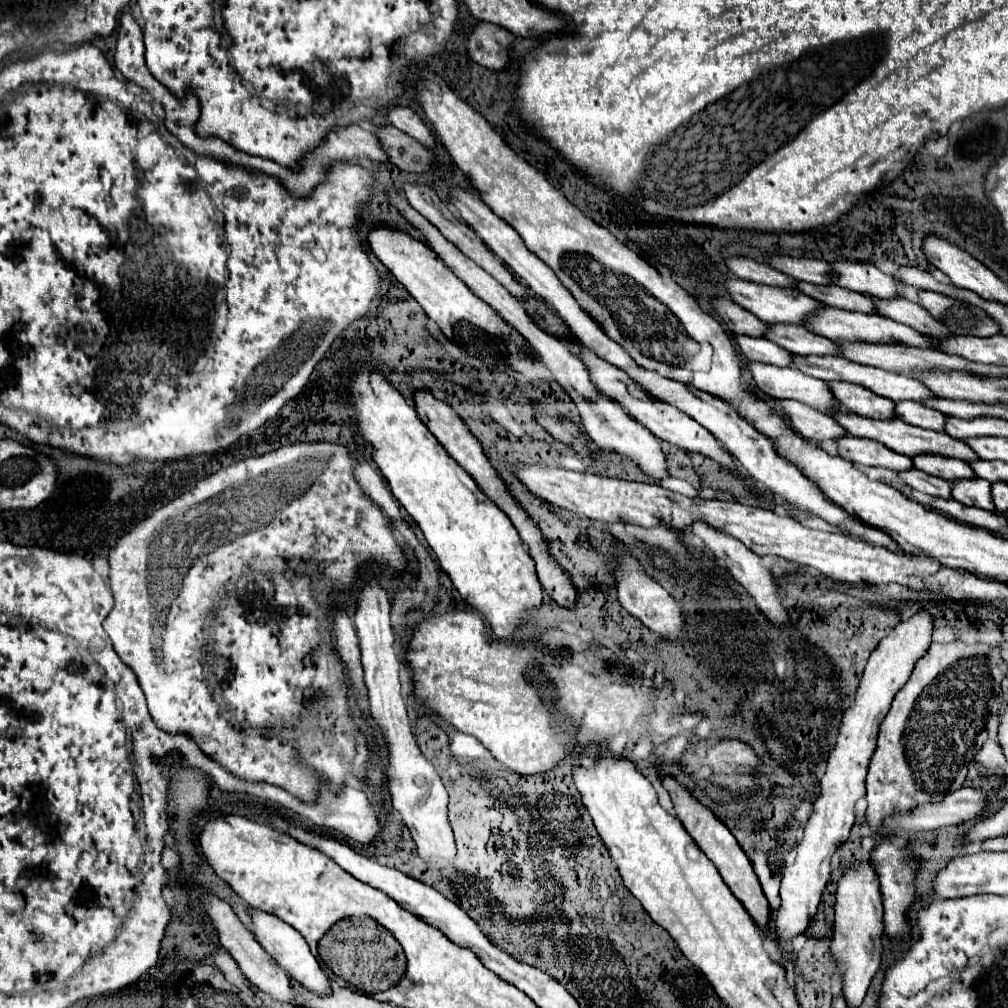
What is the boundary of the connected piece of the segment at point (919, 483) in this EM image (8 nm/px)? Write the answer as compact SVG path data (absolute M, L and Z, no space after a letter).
M910 468L910 472L898 472L898 476L908 484L912 486L914 490L920 490L924 494L930 494L930 496L940 496L940 498L950 498L950 482L942 480L942 478L936 478L936 476L930 476L922 470L916 470L916 468Z

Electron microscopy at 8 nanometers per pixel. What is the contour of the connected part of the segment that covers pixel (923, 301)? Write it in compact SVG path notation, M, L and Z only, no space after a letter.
M918 290L918 304L954 334L970 334L980 338L998 334L998 324L994 324L994 320L990 320L984 310L966 302L948 298L932 290Z

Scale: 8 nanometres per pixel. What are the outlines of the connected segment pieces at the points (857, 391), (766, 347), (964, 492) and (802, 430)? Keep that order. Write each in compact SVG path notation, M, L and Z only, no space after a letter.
M834 382L828 384L830 392L842 404L846 410L868 416L868 418L894 418L894 402L886 400L884 396L878 396L870 392L868 388L862 388L858 384L846 384L846 382Z
M734 336L734 342L740 354L754 362L776 364L776 366L792 366L792 356L784 348L776 346L766 338L752 338L752 336Z
M978 478L978 480L958 480L952 482L952 498L966 506L976 506L982 510L994 510L992 498L990 498L990 482Z
M770 400L770 402L774 408L778 408L784 414L790 426L808 440L824 442L848 434L840 424L836 424L832 416L822 414L802 402L794 402L794 400Z

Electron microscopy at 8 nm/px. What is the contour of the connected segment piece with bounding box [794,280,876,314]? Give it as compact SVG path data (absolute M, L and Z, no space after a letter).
M796 280L794 284L798 284L798 292L802 294L810 294L814 296L814 300L822 300L822 304L826 306L834 306L834 308L842 308L842 310L854 310L854 312L866 312L866 314L876 314L874 304L868 296L860 294L860 292L850 292L846 288L840 286L816 286L816 284L806 284Z

